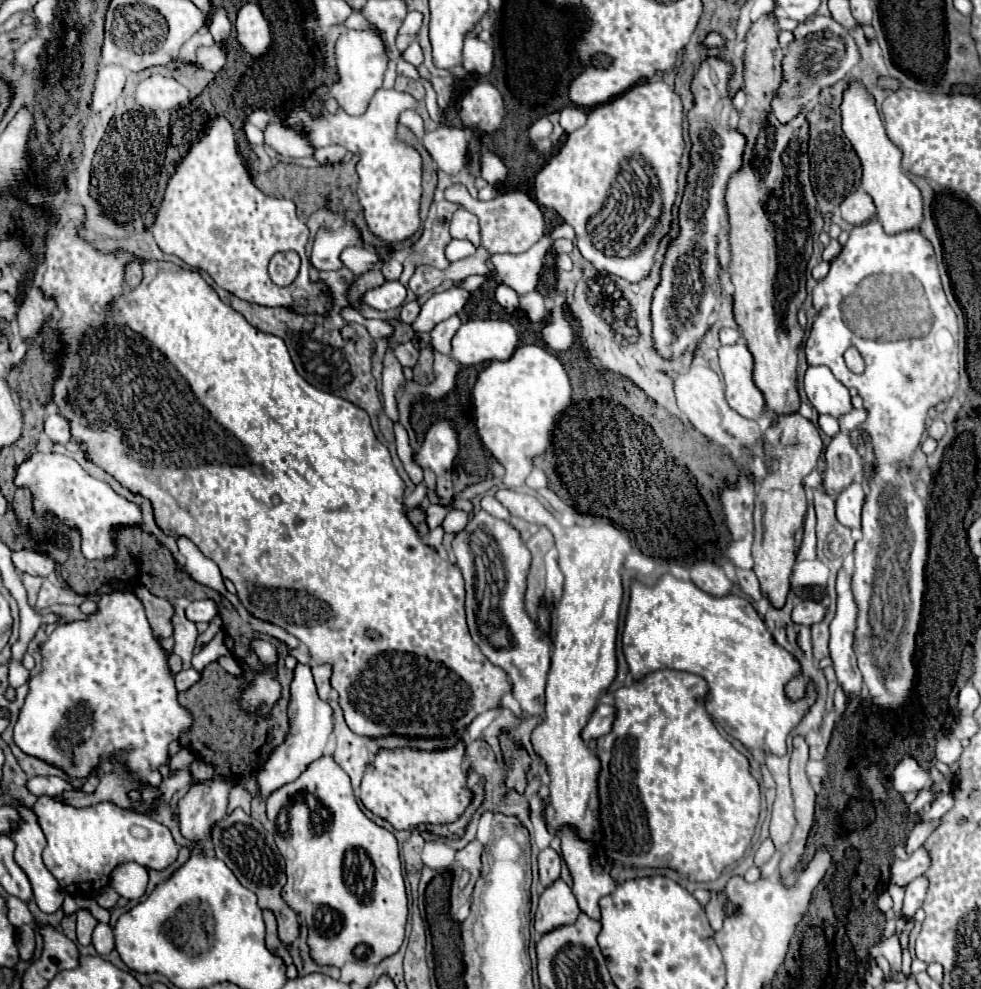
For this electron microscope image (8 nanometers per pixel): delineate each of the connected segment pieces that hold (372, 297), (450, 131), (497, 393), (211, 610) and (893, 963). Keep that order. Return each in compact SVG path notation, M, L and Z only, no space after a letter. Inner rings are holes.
M386 281L384 285L364 293L364 303L376 311L396 309L404 303L404 299L406 299L406 289L400 281Z
M438 127L424 135L422 145L444 173L458 173L466 167L466 131L458 127Z
M524 345L508 361L492 361L478 375L472 391L476 429L482 445L504 465L506 475L502 481L508 489L524 485L524 479L532 471L532 459L550 447L554 423L572 403L568 374L560 371L564 367L552 353L538 345Z
M204 599L204 601L194 601L186 607L186 617L194 623L200 623L200 621L212 621L216 617L216 605L214 601L210 599Z
M898 935L890 937L882 945L874 945L870 949L870 953L872 955L884 955L888 959L888 963L890 963L892 973L900 973L900 969L902 969L902 949L900 949L900 943L898 943Z

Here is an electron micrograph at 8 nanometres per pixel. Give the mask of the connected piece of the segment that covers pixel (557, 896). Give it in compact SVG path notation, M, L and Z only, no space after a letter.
M558 879L540 895L538 911L534 917L534 929L538 935L546 935L562 925L572 925L578 915L580 911L572 889L562 879Z

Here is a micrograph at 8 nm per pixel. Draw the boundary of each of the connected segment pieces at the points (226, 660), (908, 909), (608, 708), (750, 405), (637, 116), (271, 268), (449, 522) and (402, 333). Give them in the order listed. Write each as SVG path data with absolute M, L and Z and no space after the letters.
M222 655L222 657L218 657L218 663L220 663L228 673L232 673L232 675L236 675L236 677L242 675L242 671L240 671L240 667L238 667L238 663L234 661L232 655Z
M924 877L914 879L914 883L910 883L910 887L906 887L906 897L904 897L904 905L902 905L902 915L906 919L912 919L914 913L922 907L924 895L926 895L926 879Z
M598 705L596 711L592 713L588 725L584 727L582 737L586 741L592 741L592 739L598 739L598 737L610 733L614 719L616 719L616 709L612 705Z
M744 343L718 349L720 371L724 379L724 391L728 405L746 419L764 417L762 393L752 381L752 355Z
M664 81L634 85L610 103L588 113L586 125L572 131L562 149L534 177L534 197L552 207L576 231L576 245L598 271L612 273L630 283L646 279L654 265L660 241L672 227L672 205L678 197L678 171L684 151L684 109L680 97Z
M286 251L286 253L278 253L270 259L270 265L268 265L268 273L270 273L270 279L276 283L276 285L290 285L296 275L298 275L298 269L300 269L300 257L298 253L294 251Z
M440 499L440 505L448 507L448 515L442 521L444 533L452 533L452 535L460 533L466 527L466 523L468 523L468 513L462 511L462 509L452 507L452 499Z
M394 319L394 321L390 321L390 323L396 325L396 331L394 331L394 335L392 335L392 345L402 343L402 341L412 341L414 329L412 329L410 325L404 325L404 323L400 323L398 319Z

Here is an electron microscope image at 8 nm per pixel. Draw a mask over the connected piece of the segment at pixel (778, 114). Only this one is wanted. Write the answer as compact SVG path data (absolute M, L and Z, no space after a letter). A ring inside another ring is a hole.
M812 15L810 19L802 21L794 31L794 41L786 47L782 59L782 81L778 93L770 101L774 117L784 125L790 123L796 115L802 113L810 105L814 97L820 95L822 89L832 87L834 83L842 81L852 67L860 61L860 51L846 27L836 23L832 17Z

